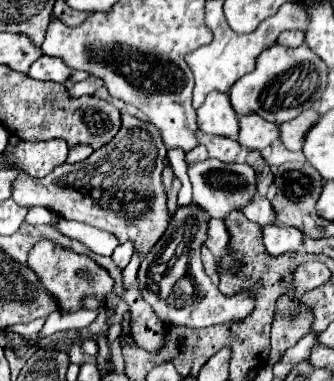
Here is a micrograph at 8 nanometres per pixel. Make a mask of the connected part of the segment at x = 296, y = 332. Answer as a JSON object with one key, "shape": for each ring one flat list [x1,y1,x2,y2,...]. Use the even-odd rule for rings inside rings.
{"shape":[[282,296,278,300,278,316,272,324,272,340,270,340,272,348,270,348,268,364,276,364,288,348,292,348,304,334,308,334,310,322,312,316,304,306],[288,312,298,312,298,314,296,318,288,318]]}

